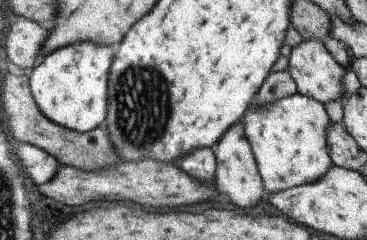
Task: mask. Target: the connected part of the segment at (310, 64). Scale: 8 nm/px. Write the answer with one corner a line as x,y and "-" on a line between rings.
304,40
291,50
288,56
289,65
288,73
295,81
299,94
313,98
317,102
326,104
333,100
345,99
345,86
343,78
348,71
348,67
341,66
335,58
325,49
323,41
320,40

